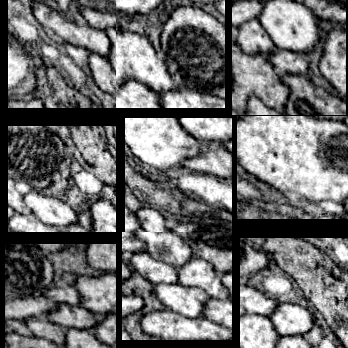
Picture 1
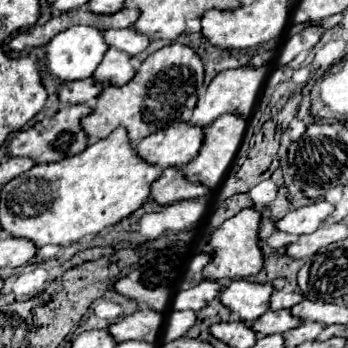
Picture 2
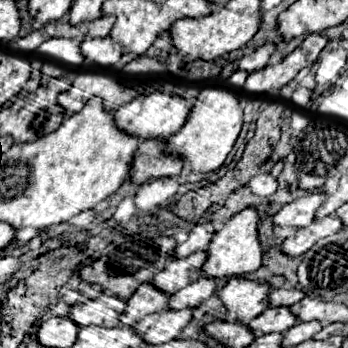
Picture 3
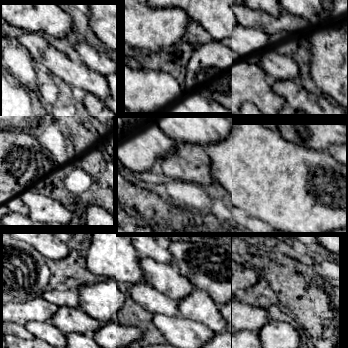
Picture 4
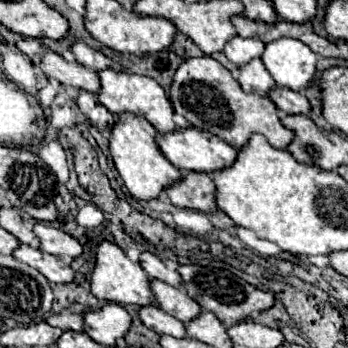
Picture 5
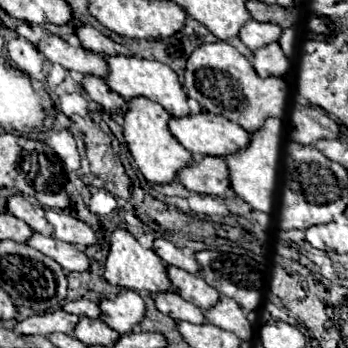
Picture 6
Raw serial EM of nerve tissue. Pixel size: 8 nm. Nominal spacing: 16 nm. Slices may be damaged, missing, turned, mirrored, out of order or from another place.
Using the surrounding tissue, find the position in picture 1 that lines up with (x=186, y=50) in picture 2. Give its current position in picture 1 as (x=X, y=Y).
(x=179, y=12)

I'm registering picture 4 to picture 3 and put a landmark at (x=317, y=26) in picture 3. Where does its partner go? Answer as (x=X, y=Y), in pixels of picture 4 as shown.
(x=32, y=26)

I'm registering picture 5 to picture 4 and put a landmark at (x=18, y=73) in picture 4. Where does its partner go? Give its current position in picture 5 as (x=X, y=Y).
(x=17, y=78)

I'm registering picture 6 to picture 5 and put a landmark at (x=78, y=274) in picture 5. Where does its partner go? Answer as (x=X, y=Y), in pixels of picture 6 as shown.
(x=90, y=261)

